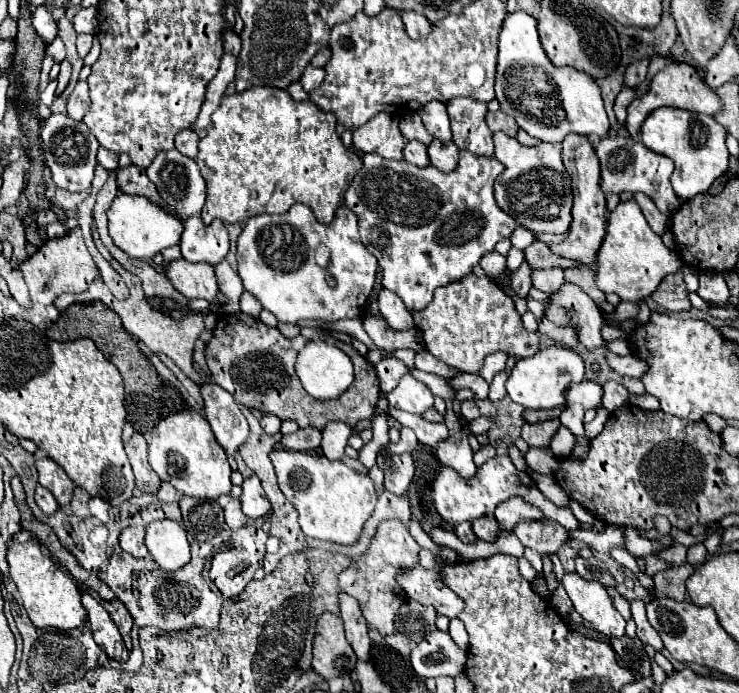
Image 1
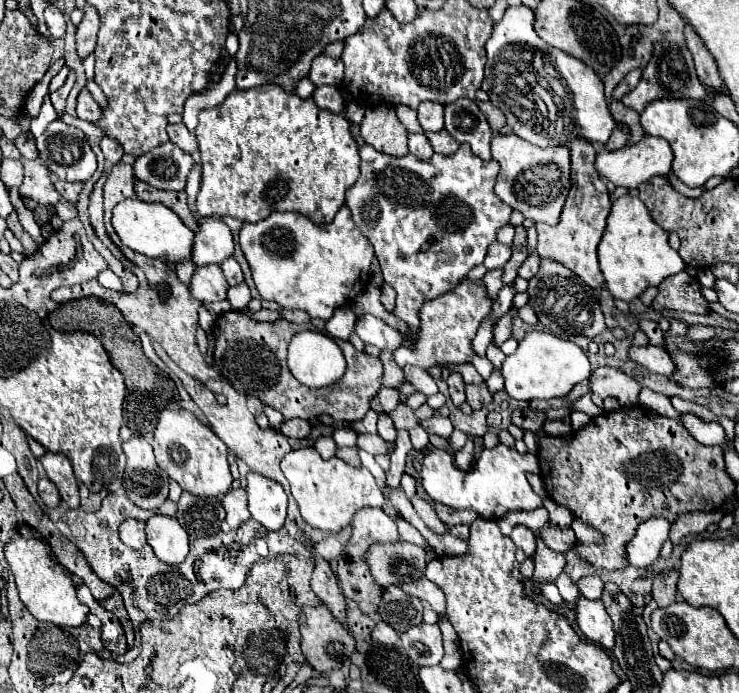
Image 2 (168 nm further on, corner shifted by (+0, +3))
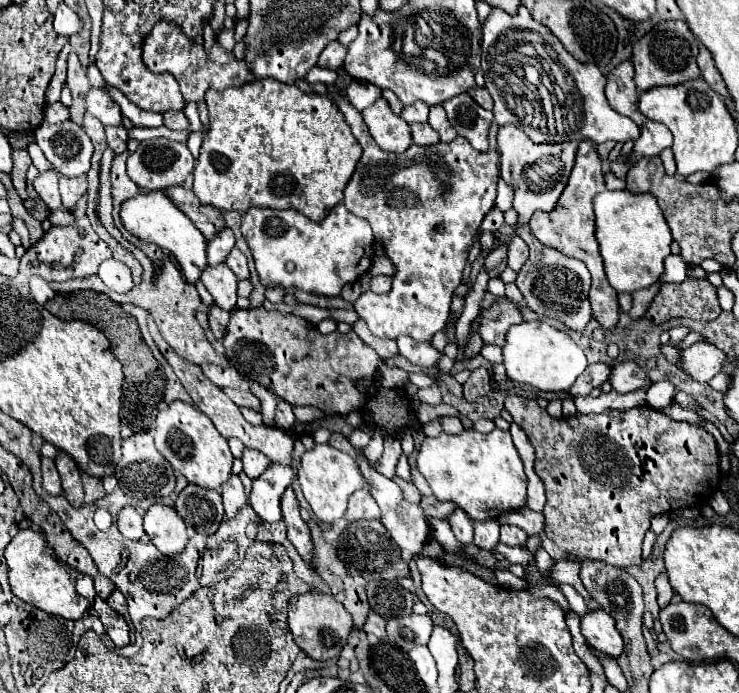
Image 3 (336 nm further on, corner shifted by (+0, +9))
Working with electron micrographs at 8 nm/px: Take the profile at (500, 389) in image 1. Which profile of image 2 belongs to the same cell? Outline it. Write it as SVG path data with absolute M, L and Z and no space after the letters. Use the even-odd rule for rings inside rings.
M489 345L487 347L487 359L493 363L495 369L501 369L503 367L503 361L505 361L505 355L501 349L497 349L495 345Z

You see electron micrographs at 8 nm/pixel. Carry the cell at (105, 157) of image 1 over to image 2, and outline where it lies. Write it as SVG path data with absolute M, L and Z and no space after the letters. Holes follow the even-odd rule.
M103 137L101 139L101 151L105 155L105 161L107 165L115 165L121 161L123 157L123 149L119 147L119 143L115 139L109 139L109 137Z

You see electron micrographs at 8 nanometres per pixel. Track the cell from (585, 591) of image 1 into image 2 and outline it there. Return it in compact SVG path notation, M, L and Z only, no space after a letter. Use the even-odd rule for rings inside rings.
M579 595L577 605L575 605L575 615L577 615L577 625L581 633L601 645L603 649L611 649L615 643L615 633L613 633L613 621L607 615L603 601L601 599L587 599L585 595Z

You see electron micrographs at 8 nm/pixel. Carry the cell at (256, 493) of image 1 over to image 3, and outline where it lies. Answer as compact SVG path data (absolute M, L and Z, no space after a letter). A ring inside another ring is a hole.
M301 435L299 439L295 439L295 449L293 449L293 457L291 457L289 465L273 463L271 469L267 469L267 473L263 473L263 477L253 481L253 491L249 495L249 505L253 507L253 511L263 521L275 523L275 521L281 519L279 497L283 495L283 489L287 485L291 485L291 481L295 477L295 471L297 471L297 461L313 445L315 443L309 435Z

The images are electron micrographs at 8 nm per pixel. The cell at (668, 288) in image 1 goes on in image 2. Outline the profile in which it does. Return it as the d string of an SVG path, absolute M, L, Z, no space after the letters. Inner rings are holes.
M685 271L667 277L659 285L659 293L653 301L653 309L675 309L687 313L707 313L709 303L701 295L701 285L697 279L689 277Z

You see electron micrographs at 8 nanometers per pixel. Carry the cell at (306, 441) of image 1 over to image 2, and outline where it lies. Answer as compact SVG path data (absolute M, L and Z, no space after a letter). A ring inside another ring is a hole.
M289 419L289 421L283 421L279 431L283 431L283 435L287 435L291 439L307 439L311 429L313 429L313 425L307 419Z

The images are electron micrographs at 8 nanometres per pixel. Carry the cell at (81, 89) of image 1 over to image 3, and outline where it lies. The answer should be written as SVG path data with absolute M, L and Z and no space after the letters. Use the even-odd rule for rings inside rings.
M91 89L87 95L87 113L95 115L103 125L121 125L119 105L101 89Z

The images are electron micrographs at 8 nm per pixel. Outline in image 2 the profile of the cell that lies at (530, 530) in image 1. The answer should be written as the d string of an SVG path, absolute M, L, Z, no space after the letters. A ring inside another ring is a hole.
M517 525L517 527L513 529L513 533L511 533L511 541L513 541L519 549L523 549L527 557L531 557L531 555L535 553L535 535L533 535L531 529L527 529L527 527L523 527L523 525Z

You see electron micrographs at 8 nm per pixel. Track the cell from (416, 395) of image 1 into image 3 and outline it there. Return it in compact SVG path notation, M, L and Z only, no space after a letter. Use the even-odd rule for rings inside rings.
M407 335L399 337L397 345L399 345L399 353L415 365L431 367L431 365L437 365L439 359L443 357L443 353L437 351L431 343L419 343L419 341L415 341L413 337L407 337Z

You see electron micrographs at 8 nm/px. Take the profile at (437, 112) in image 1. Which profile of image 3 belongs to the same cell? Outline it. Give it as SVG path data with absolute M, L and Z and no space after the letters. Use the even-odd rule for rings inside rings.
M421 101L415 105L409 105L401 111L401 117L411 125L411 123L425 123L429 115L429 105L423 105Z

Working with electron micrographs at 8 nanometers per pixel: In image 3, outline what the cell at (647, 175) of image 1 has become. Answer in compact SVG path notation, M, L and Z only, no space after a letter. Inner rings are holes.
M645 121L641 125L641 137L635 141L635 151L643 157L655 157L665 147L671 147L671 131L657 121Z

